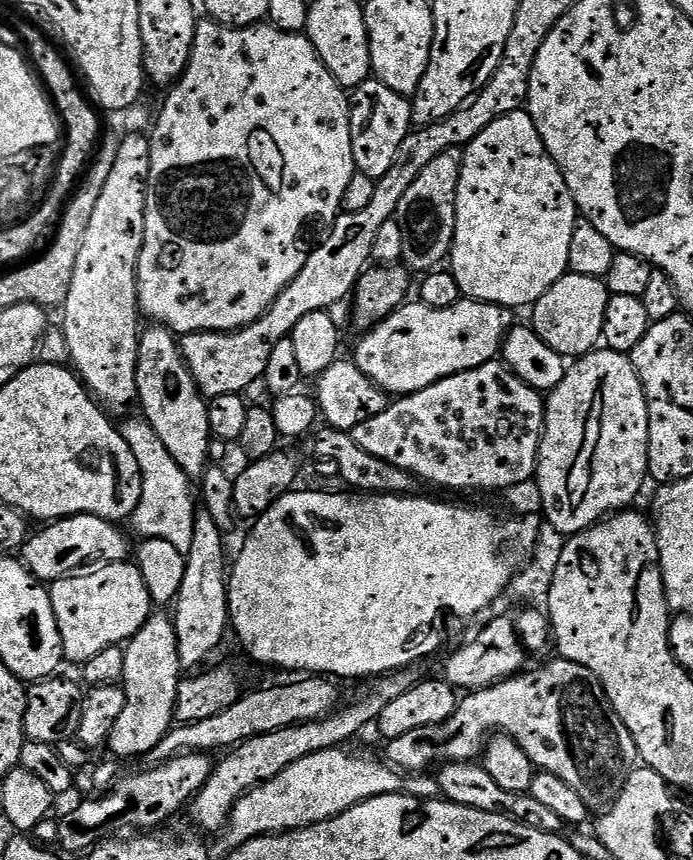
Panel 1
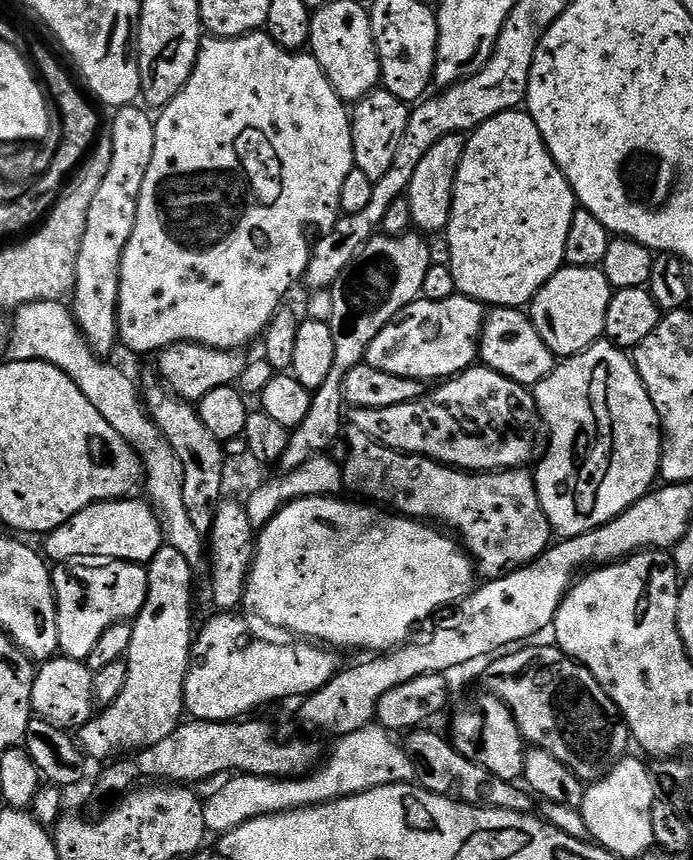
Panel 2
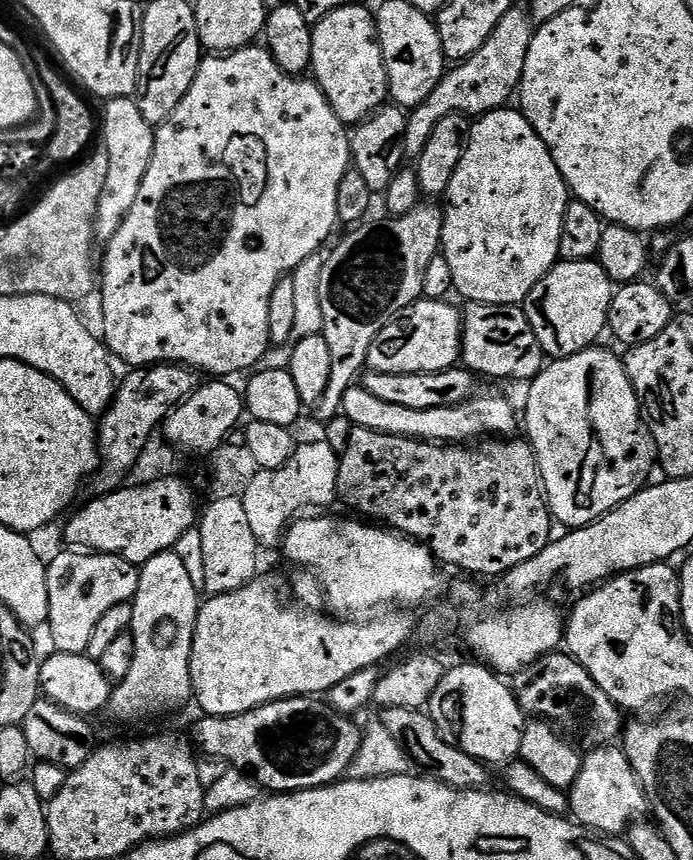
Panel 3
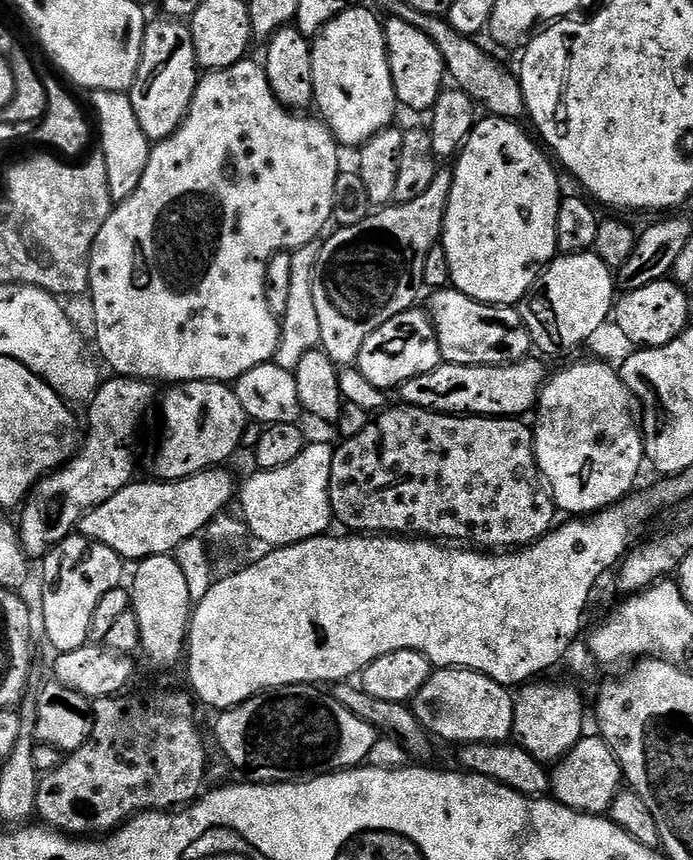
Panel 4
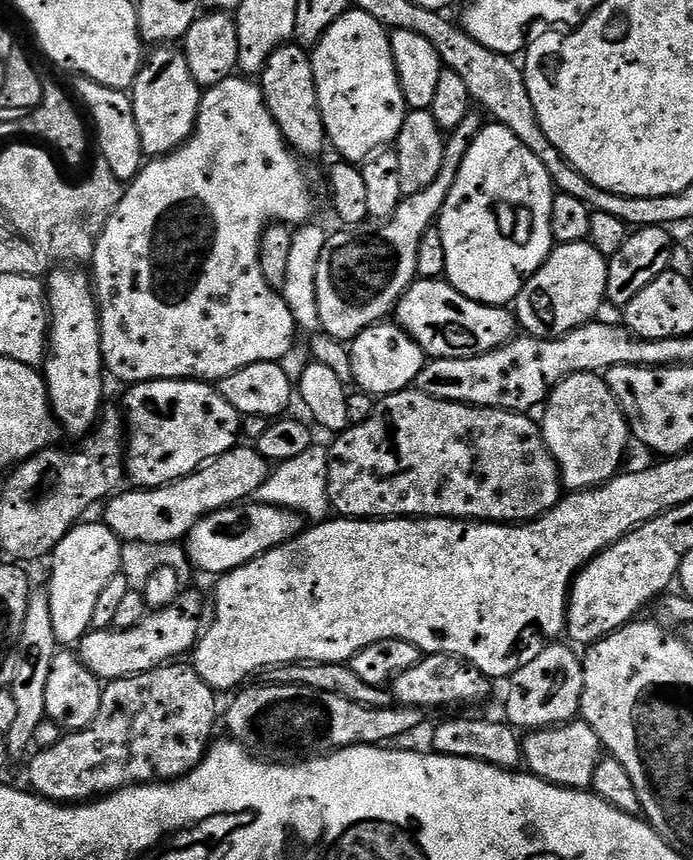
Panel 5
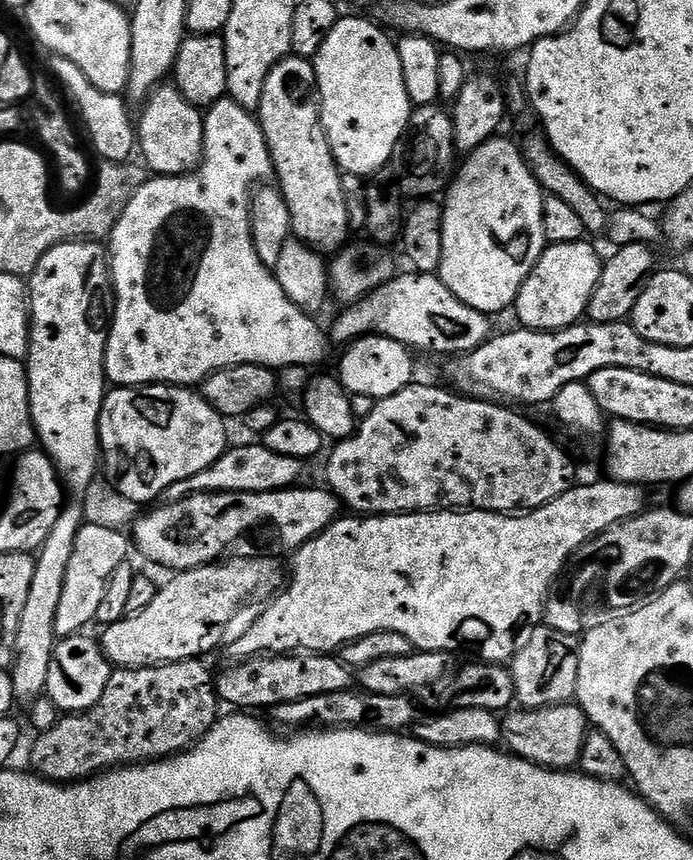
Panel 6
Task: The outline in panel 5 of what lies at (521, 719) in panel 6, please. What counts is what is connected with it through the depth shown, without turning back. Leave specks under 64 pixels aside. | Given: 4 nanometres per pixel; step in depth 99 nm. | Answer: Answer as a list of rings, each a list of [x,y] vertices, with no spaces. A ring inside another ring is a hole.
[[[577,718],[570,724],[557,724],[554,728],[529,731],[523,737],[522,747],[523,763],[531,775],[557,784],[559,788],[591,789],[594,770],[598,770],[598,762],[602,758],[602,745],[598,734],[594,734],[592,727],[583,719]]]

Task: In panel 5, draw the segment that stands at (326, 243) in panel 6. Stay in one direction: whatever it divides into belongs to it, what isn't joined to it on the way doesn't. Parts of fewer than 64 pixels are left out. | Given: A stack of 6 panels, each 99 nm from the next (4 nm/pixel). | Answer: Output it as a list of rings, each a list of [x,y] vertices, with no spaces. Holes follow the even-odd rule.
[[[289,42],[274,50],[274,54],[270,54],[263,72],[258,77],[258,83],[264,91],[264,105],[270,110],[289,148],[304,158],[316,156],[326,148],[324,123],[309,49],[299,48],[295,42]]]

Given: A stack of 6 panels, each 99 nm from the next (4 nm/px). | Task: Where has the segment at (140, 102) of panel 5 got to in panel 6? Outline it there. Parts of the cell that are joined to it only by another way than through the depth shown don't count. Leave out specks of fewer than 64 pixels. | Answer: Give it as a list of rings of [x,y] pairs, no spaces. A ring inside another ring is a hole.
[[[172,82],[159,85],[143,108],[144,113],[138,116],[138,152],[144,155],[142,160],[149,173],[156,176],[186,176],[195,173],[204,159],[204,116],[201,109],[195,108]]]

